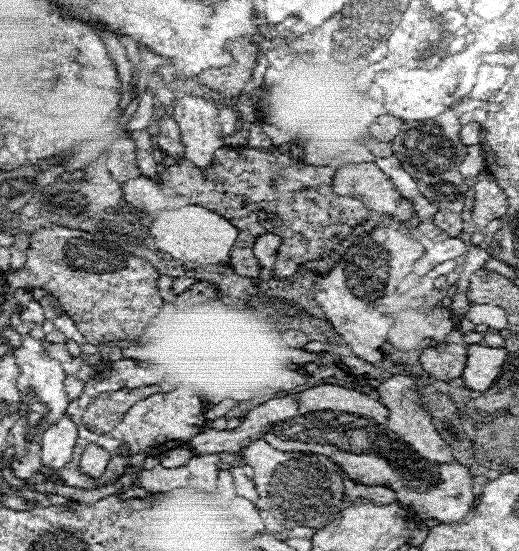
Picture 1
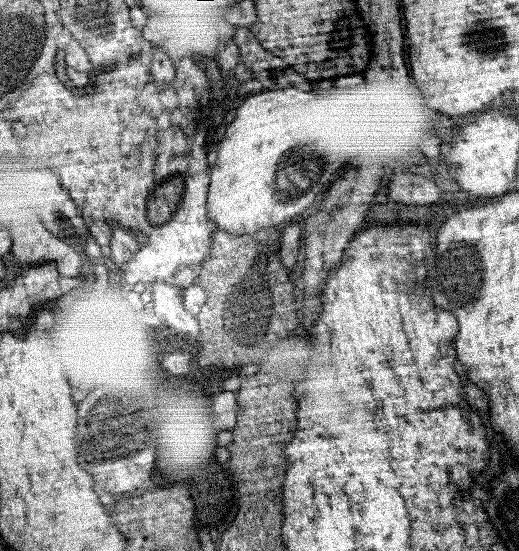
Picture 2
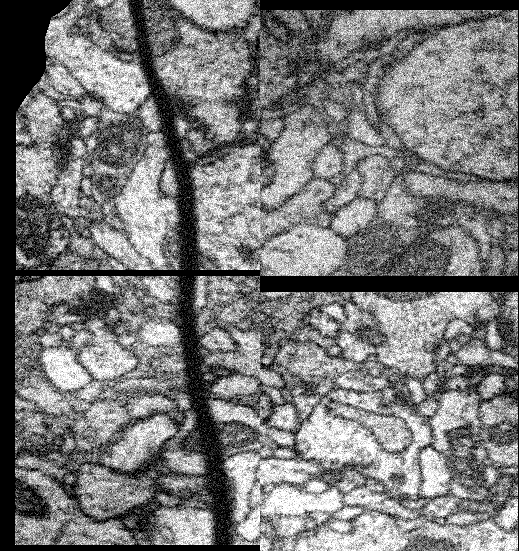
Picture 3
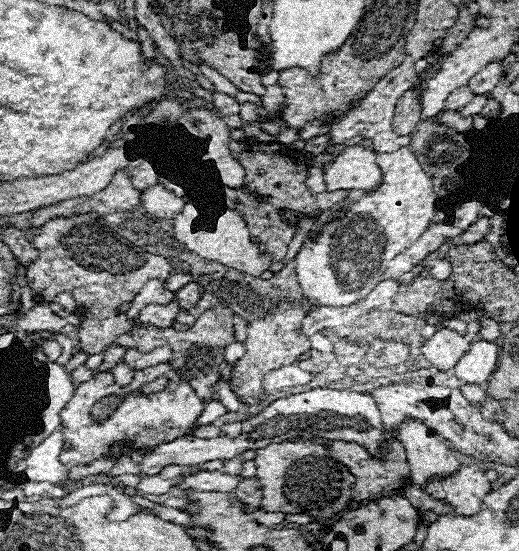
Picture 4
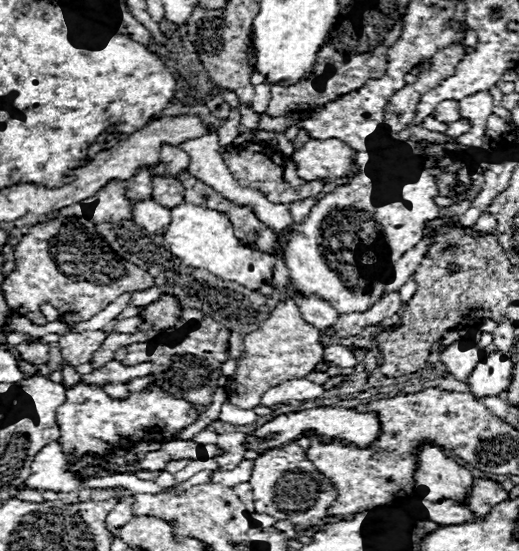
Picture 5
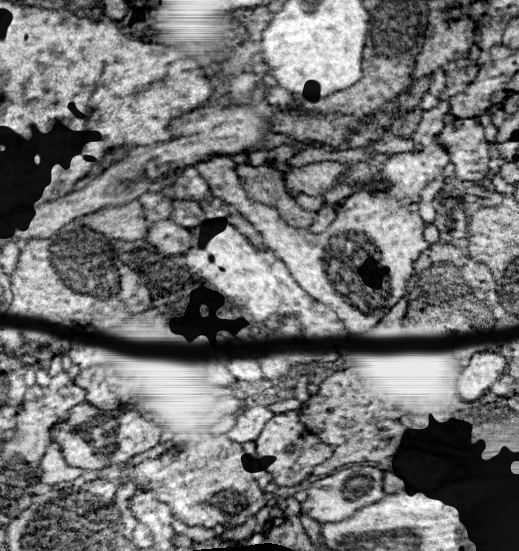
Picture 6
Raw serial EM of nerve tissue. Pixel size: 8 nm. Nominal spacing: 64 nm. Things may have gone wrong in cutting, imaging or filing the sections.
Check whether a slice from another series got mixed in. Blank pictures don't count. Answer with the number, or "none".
2

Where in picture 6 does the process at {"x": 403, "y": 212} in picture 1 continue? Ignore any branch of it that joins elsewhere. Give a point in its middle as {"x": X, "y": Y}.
{"x": 314, "y": 179}

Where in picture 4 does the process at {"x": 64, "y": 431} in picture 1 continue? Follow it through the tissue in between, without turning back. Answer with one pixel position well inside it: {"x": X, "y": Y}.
{"x": 43, "y": 465}

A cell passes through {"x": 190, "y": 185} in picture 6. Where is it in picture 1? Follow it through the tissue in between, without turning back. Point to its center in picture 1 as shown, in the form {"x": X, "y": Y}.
{"x": 170, "y": 139}

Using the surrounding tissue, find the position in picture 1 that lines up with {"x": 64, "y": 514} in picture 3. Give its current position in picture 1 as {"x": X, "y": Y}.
{"x": 486, "y": 518}

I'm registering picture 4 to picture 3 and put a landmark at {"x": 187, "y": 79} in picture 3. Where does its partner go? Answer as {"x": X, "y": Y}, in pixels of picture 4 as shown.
{"x": 335, "y": 92}

